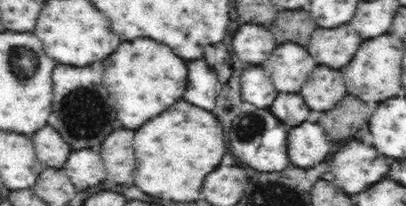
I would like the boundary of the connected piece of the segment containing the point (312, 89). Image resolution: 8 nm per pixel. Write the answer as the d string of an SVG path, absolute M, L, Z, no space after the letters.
M318 66L308 75L308 80L300 88L300 96L304 98L310 110L332 110L346 96L344 76L326 66Z

